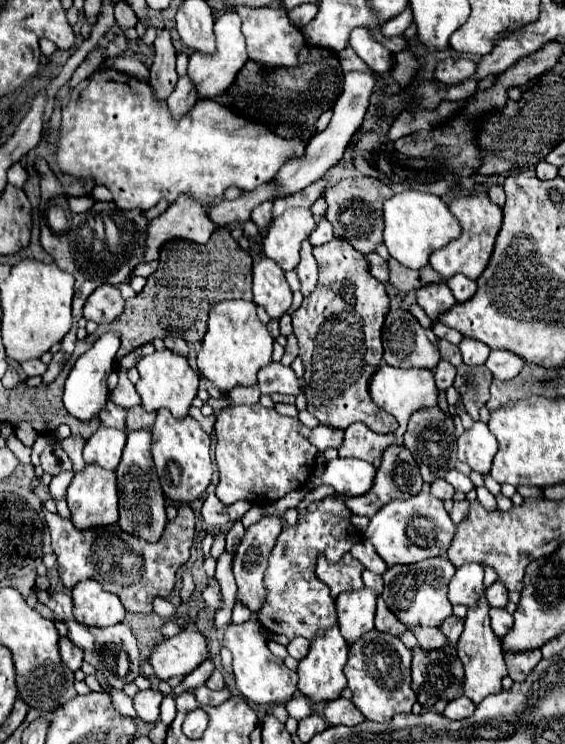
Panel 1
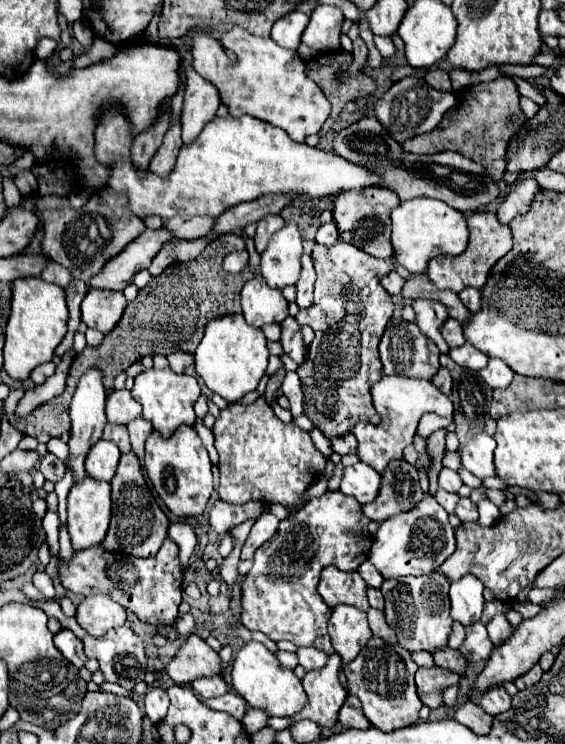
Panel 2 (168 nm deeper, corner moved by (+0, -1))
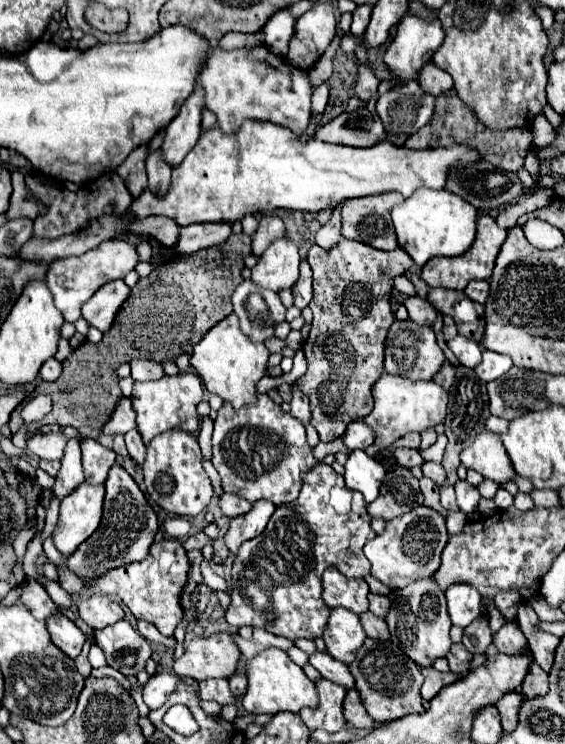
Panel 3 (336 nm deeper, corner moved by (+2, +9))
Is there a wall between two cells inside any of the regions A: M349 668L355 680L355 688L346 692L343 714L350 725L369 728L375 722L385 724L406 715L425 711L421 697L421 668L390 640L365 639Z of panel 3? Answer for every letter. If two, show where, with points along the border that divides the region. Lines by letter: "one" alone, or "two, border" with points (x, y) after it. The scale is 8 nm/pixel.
A: two, border (355, 687), (363, 707), (374, 722)

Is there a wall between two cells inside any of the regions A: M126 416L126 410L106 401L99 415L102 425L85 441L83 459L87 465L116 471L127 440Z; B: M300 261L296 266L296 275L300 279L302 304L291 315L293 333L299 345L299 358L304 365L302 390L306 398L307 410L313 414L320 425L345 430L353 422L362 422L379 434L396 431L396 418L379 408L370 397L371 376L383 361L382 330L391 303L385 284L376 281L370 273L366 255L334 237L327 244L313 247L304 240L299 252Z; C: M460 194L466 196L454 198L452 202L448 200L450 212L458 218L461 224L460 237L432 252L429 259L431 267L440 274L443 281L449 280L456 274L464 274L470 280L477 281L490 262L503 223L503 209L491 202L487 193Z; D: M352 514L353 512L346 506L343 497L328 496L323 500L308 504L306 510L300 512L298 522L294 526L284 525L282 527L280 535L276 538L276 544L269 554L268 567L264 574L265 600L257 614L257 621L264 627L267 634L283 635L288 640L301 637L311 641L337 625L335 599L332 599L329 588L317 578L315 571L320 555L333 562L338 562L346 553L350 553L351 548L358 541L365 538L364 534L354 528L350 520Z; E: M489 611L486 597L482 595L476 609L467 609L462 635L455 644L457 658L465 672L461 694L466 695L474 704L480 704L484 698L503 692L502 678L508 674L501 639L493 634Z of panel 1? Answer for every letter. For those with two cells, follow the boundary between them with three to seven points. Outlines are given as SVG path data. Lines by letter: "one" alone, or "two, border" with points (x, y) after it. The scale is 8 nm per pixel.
A: two, border (101, 426), (105, 425), (126, 432)
B: two, border (313, 247), (312, 255), (317, 266), (317, 280), (313, 289), (303, 298)
C: one
D: one
E: one

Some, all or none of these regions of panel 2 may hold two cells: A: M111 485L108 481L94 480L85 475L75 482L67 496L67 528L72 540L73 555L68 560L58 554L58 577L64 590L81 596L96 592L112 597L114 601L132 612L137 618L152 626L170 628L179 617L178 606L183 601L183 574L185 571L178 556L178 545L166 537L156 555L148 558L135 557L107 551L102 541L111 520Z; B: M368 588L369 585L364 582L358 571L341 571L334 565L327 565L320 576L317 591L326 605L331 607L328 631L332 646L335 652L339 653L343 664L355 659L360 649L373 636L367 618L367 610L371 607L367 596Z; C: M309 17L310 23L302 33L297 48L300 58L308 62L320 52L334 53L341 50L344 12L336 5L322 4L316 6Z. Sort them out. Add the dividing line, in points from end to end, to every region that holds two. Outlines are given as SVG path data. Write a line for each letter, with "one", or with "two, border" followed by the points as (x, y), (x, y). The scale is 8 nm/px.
A: two, border (101, 544), (97, 543), (74, 552)
B: two, border (331, 608), (337, 604), (346, 603), (358, 606), (366, 611)
C: one

